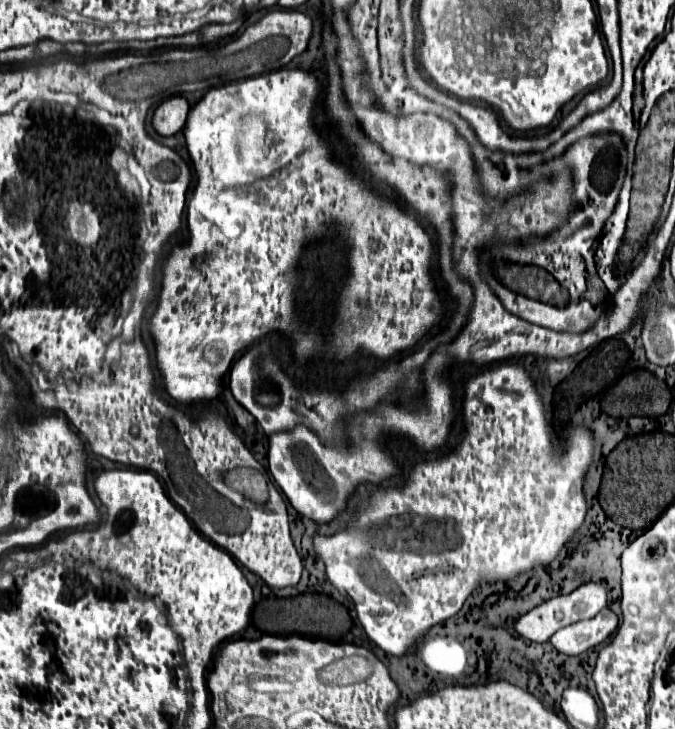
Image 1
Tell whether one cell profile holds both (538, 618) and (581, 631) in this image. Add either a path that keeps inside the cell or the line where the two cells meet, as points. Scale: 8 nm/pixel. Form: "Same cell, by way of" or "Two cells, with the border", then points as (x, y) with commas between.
Two cells, with the border (549, 643), (550, 638), (560, 628), (593, 618), (600, 610), (607, 607)

